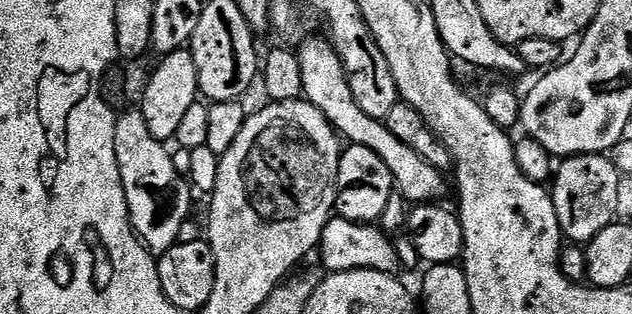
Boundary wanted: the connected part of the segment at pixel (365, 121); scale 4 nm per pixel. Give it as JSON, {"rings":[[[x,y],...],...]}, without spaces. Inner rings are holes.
{"rings":[[[326,37],[307,38],[297,46],[299,63],[301,64],[301,84],[303,98],[313,103],[317,109],[329,120],[329,124],[336,134],[342,136],[350,145],[364,146],[369,152],[377,152],[381,160],[385,160],[385,168],[395,181],[395,189],[411,204],[435,204],[439,198],[449,190],[449,182],[445,179],[444,171],[433,168],[433,164],[425,164],[417,152],[401,144],[393,132],[389,132],[386,121],[369,116],[369,112],[361,112],[353,92],[349,88],[347,73],[343,71],[341,60],[337,52],[331,47]]]}

